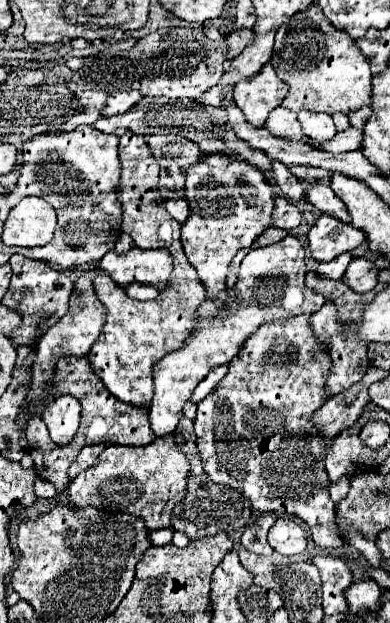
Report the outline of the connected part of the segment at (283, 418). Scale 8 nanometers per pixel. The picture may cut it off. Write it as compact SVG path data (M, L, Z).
M309 315L261 325L229 361L229 371L219 385L197 405L195 417L197 447L209 479L239 489L259 513L301 517L311 529L315 545L321 549L343 547L335 525L335 505L329 497L329 479L323 465L323 437L317 433L319 427L311 421L313 411L327 401L325 381L329 367L331 359L327 351L319 349L319 343L309 329Z

